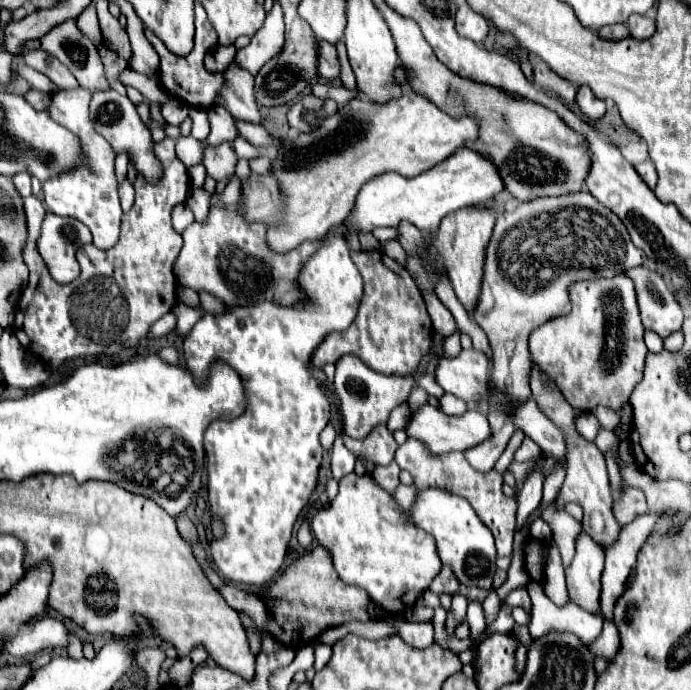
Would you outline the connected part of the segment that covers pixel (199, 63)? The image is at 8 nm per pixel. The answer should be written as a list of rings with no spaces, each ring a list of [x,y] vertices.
[[[199,2],[195,4],[195,28],[197,28],[197,34],[195,34],[195,48],[193,48],[191,54],[187,54],[187,56],[175,56],[173,52],[169,52],[169,50],[165,48],[163,42],[159,42],[159,38],[155,38],[155,34],[151,34],[151,32],[147,32],[147,30],[145,30],[145,36],[147,36],[147,40],[151,42],[151,46],[155,46],[155,52],[157,52],[159,58],[161,58],[159,78],[161,78],[161,84],[167,88],[167,92],[169,92],[173,98],[177,98],[177,100],[181,100],[181,102],[185,102],[185,104],[189,104],[189,106],[195,106],[195,108],[209,108],[209,106],[213,106],[215,100],[217,100],[219,88],[223,86],[223,76],[221,76],[221,74],[211,74],[211,72],[207,72],[205,66],[203,66],[203,58],[205,58],[207,50],[217,44],[217,36],[215,36],[215,28],[211,26],[211,22],[209,22],[205,10],[201,8]]]

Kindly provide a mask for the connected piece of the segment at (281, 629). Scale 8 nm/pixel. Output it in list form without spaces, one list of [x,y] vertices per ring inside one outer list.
[[[313,546],[313,550],[305,552],[299,560],[285,568],[275,584],[261,592],[253,592],[259,600],[269,600],[269,624],[267,632],[287,648],[303,648],[309,646],[323,630],[341,626],[351,620],[367,622],[367,606],[369,596],[361,588],[347,586],[339,576],[335,576],[335,568],[325,548]]]

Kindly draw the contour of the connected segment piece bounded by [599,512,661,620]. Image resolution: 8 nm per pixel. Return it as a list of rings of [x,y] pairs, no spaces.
[[[647,512],[647,514],[643,514],[643,516],[637,516],[637,518],[629,524],[629,528],[623,528],[621,534],[619,534],[619,538],[617,538],[611,546],[607,546],[607,550],[605,550],[605,570],[603,570],[603,576],[601,576],[601,600],[599,600],[599,604],[601,604],[601,614],[603,614],[607,620],[613,618],[615,600],[617,600],[617,598],[623,594],[623,590],[625,590],[625,582],[627,582],[627,578],[631,576],[631,572],[633,572],[633,568],[635,568],[635,558],[637,558],[639,548],[645,544],[645,540],[649,538],[649,534],[659,526],[659,520],[661,520],[661,516],[659,516],[659,514],[653,514],[653,512]]]

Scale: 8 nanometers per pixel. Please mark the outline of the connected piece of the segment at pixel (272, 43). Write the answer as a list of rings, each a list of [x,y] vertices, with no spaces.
[[[276,2],[273,12],[266,15],[262,28],[251,38],[247,50],[239,50],[235,60],[251,74],[255,74],[261,70],[263,64],[277,56],[281,48],[283,48],[283,10]]]

